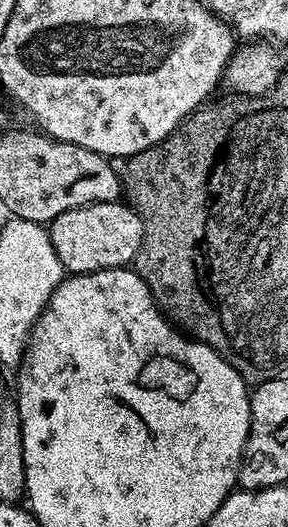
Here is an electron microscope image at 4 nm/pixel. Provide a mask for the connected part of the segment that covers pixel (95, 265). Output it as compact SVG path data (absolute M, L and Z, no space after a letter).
M93 203L62 212L47 227L48 239L61 267L69 275L93 274L99 270L124 268L135 259L144 229L131 205Z

